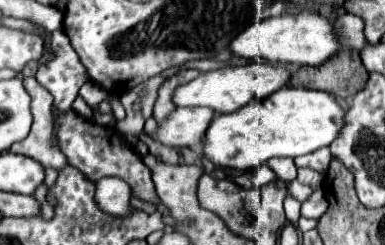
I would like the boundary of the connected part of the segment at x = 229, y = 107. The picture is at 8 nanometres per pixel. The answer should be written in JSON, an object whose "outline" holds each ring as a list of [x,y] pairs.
{"outline":[[[252,63],[242,67],[222,67],[208,73],[200,73],[194,81],[184,83],[174,89],[172,103],[176,107],[210,107],[214,113],[232,113],[246,103],[250,103],[254,97],[268,97],[274,91],[282,89],[288,79],[292,77],[294,67],[288,63]]]}

